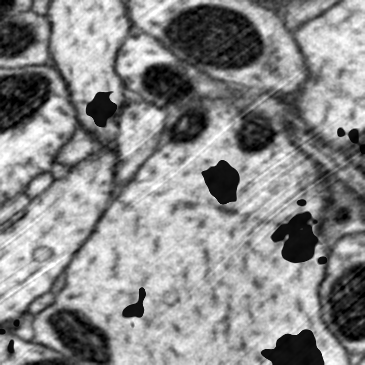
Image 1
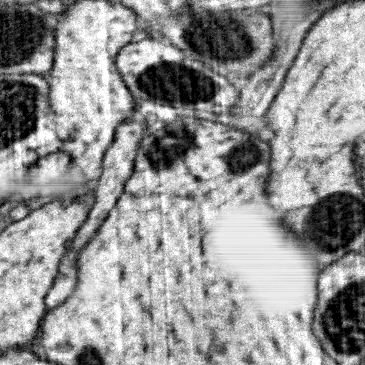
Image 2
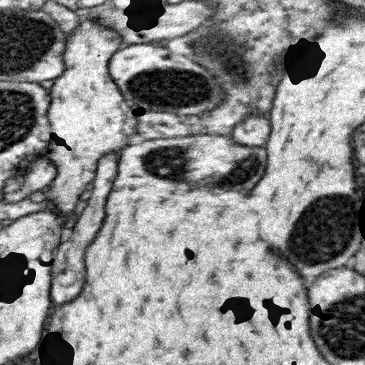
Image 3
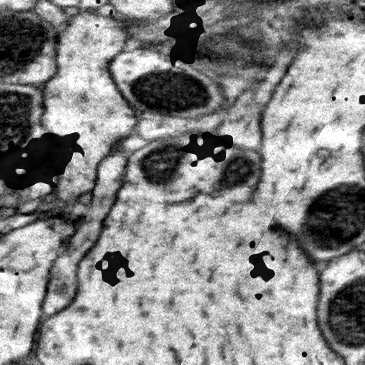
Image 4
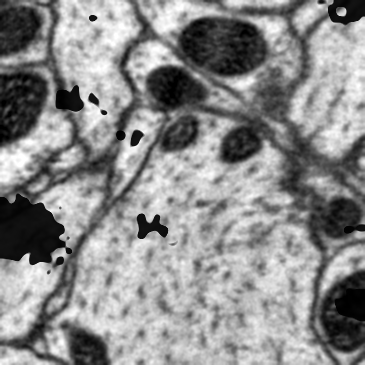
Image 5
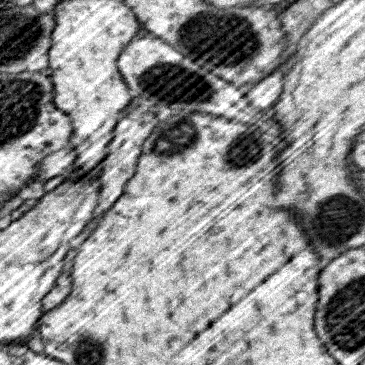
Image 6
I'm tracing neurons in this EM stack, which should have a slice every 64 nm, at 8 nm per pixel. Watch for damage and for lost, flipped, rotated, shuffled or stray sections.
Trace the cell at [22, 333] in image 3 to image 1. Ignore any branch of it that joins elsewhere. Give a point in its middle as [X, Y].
[13, 268]

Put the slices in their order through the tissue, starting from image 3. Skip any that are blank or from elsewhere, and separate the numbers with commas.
3, 4, 2, 6, 5, 1

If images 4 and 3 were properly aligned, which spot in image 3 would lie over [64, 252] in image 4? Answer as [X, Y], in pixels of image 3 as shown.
[69, 237]

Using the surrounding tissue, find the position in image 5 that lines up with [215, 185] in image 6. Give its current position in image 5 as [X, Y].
[208, 183]

